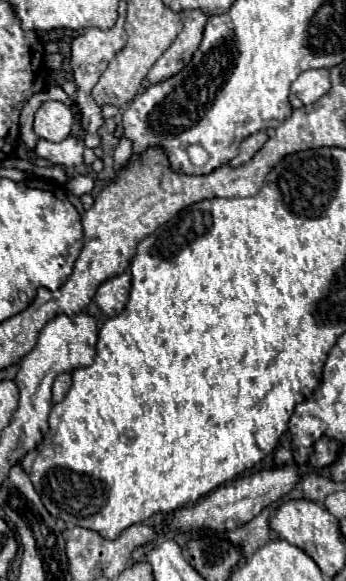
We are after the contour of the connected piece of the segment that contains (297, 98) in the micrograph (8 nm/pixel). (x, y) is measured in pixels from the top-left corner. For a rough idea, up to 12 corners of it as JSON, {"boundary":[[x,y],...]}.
{"boundary":[[330,70],[302,72],[290,88],[292,108],[316,102],[330,90]]}

